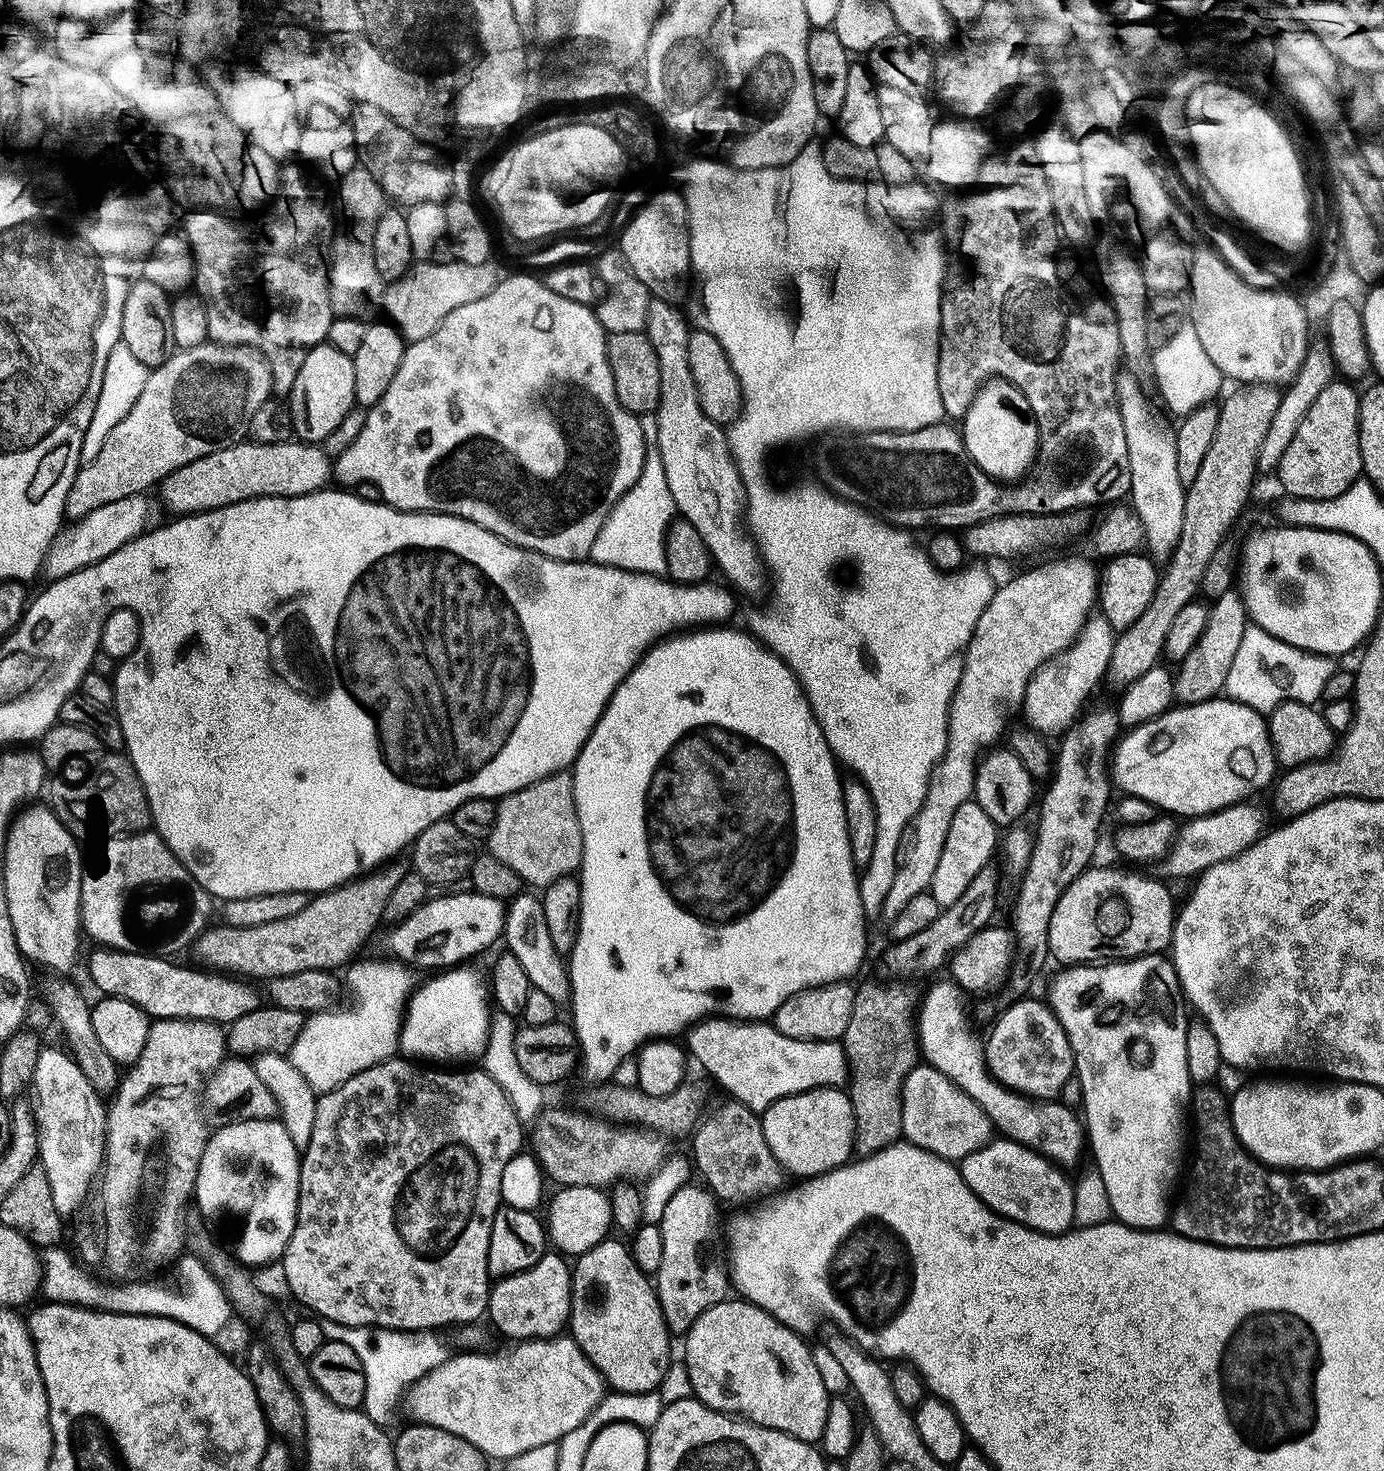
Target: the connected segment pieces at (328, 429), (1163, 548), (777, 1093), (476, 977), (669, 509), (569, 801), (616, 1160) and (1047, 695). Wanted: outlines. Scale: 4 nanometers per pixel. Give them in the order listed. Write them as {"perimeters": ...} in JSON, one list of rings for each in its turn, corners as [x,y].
{"perimeters":[[[[327,342],[314,346],[298,370],[298,378],[286,398],[292,415],[292,430],[295,439],[305,444],[323,445],[324,439],[334,431],[338,422],[350,414],[356,404],[354,398],[354,362],[351,356],[342,354]]],[[[1122,372],[1117,375],[1116,393],[1119,396],[1120,413],[1126,431],[1128,486],[1132,494],[1130,502],[1143,524],[1145,547],[1148,546],[1147,551],[1159,560],[1162,557],[1162,559],[1169,557],[1175,551],[1177,542],[1180,541],[1185,512],[1186,486],[1178,477],[1175,431],[1171,427],[1159,424],[1140,387],[1142,387],[1141,383],[1131,372]]],[[[705,1018],[687,1029],[687,1051],[702,1062],[705,1073],[728,1091],[731,1099],[760,1114],[775,1100],[814,1088],[844,1088],[848,1079],[848,1060],[844,1045],[834,1040],[786,1038],[768,1022],[749,1022],[731,1018]]],[[[452,968],[449,972],[426,981],[424,985],[421,983],[412,993],[402,1016],[399,1051],[405,1057],[419,1058],[424,1062],[472,1059],[475,1061],[487,1050],[490,1025],[488,1004],[490,1008],[490,992],[487,987],[480,988],[480,972],[476,968]]],[[[655,446],[645,447],[642,474],[638,482],[622,494],[622,498],[610,510],[594,546],[590,546],[587,559],[594,564],[626,568],[631,572],[659,573],[664,568],[664,542],[668,538],[668,525],[677,515],[676,503],[666,482],[666,466],[662,466],[662,454]]],[[[567,771],[558,772],[555,776],[547,776],[545,780],[520,788],[508,796],[499,797],[494,826],[486,837],[487,844],[487,851],[494,858],[498,858],[498,862],[510,866],[510,870],[514,870],[514,874],[518,874],[525,885],[533,884],[536,890],[547,888],[558,878],[573,875],[582,862],[584,847],[571,775]]],[[[548,1106],[530,1128],[531,1151],[547,1179],[552,1179],[556,1186],[586,1186],[604,1190],[620,1181],[644,1182],[655,1174],[669,1155],[669,1141],[659,1132],[649,1132],[639,1126],[613,1124],[599,1115],[580,1112]]],[[[1089,615],[1080,629],[1079,636],[1064,651],[1050,657],[1041,668],[1036,669],[1028,688],[1024,691],[1022,713],[1024,712],[1025,718],[1028,719],[1025,720],[1027,727],[1040,734],[1056,731],[1059,733],[1081,715],[1085,707],[1084,699],[1095,690],[1099,680],[1105,679],[1117,635],[1112,621],[1105,616]]]]}

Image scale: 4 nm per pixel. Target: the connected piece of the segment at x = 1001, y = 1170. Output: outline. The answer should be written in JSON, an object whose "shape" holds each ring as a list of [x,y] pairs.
{"shape":[[[993,1138],[985,1148],[974,1150],[974,1154],[959,1161],[958,1167],[966,1186],[970,1186],[992,1212],[1051,1236],[1073,1227],[1073,1181],[1065,1169],[1046,1159],[1041,1152],[1013,1140]]]}

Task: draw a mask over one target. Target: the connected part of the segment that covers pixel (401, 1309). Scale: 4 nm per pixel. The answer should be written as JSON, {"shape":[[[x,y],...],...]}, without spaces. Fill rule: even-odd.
{"shape":[[[391,1058],[381,1061],[380,1064],[369,1066],[361,1072],[347,1078],[337,1088],[330,1089],[328,1092],[321,1092],[316,1097],[316,1113],[314,1114],[314,1131],[310,1133],[310,1146],[306,1146],[306,1150],[300,1157],[300,1189],[298,1190],[298,1202],[296,1203],[296,1221],[294,1222],[294,1230],[290,1234],[290,1242],[286,1246],[282,1257],[282,1265],[284,1264],[284,1280],[288,1283],[288,1288],[305,1304],[309,1313],[315,1314],[322,1320],[330,1320],[332,1322],[341,1323],[342,1326],[366,1326],[366,1327],[386,1327],[393,1328],[396,1331],[408,1332],[427,1332],[429,1330],[441,1330],[440,1328],[448,1328],[451,1324],[455,1326],[463,1326],[465,1324],[474,1324],[487,1313],[488,1310],[488,1293],[490,1291],[490,1277],[488,1274],[488,1251],[490,1250],[490,1230],[494,1226],[494,1214],[500,1207],[502,1201],[500,1199],[500,1187],[502,1186],[502,1170],[506,1170],[506,1162],[510,1162],[510,1158],[521,1155],[520,1139],[525,1139],[526,1128],[515,1113],[514,1106],[511,1105],[510,1098],[502,1090],[502,1086],[498,1084],[486,1071],[479,1067],[472,1066],[469,1072],[443,1072],[440,1066],[421,1066],[419,1063],[413,1062],[408,1058]]]}

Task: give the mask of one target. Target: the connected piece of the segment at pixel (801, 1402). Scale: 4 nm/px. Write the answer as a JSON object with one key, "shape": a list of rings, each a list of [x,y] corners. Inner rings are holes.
{"shape":[[[729,1298],[710,1306],[710,1310],[706,1310],[706,1314],[702,1314],[702,1318],[698,1318],[698,1322],[694,1322],[694,1326],[690,1326],[690,1330],[682,1340],[682,1343],[684,1343],[684,1364],[688,1367],[688,1380],[692,1383],[693,1390],[696,1391],[693,1392],[695,1399],[701,1400],[703,1404],[708,1408],[712,1408],[715,1412],[735,1414],[737,1417],[753,1424],[761,1424],[763,1428],[773,1428],[779,1432],[785,1432],[799,1440],[819,1441],[822,1434],[822,1426],[826,1426],[826,1410],[828,1409],[830,1393],[826,1390],[826,1386],[822,1386],[822,1378],[818,1374],[818,1366],[814,1366],[812,1348],[804,1340],[807,1339],[796,1329],[786,1327],[772,1313],[767,1312],[764,1308],[759,1308],[756,1304],[751,1304],[749,1300]]]}

